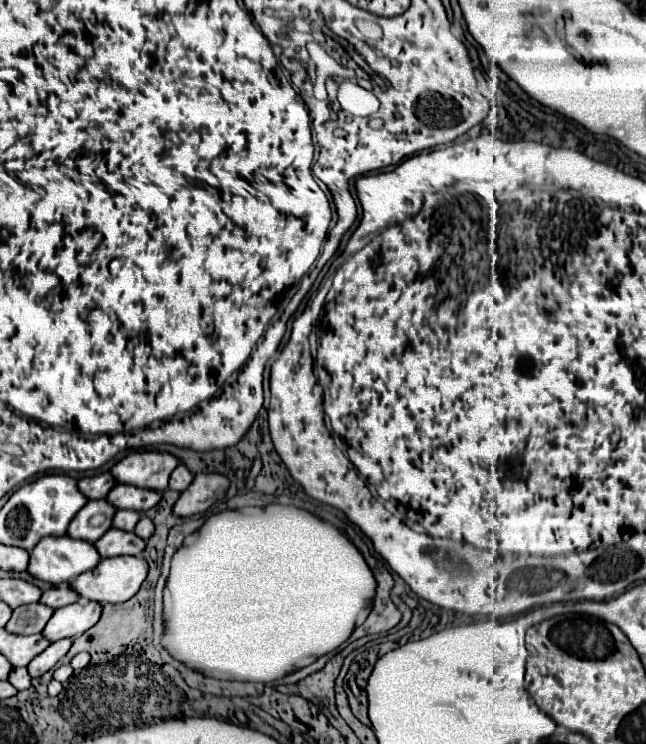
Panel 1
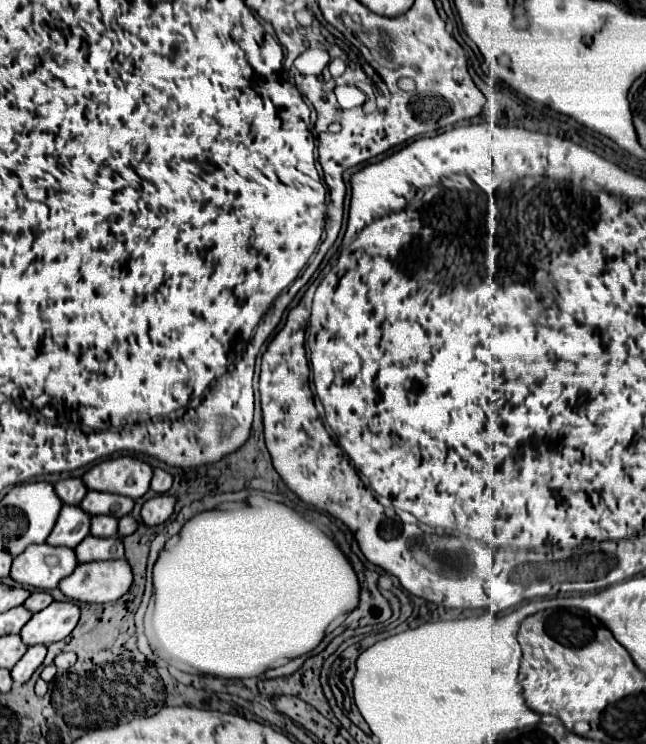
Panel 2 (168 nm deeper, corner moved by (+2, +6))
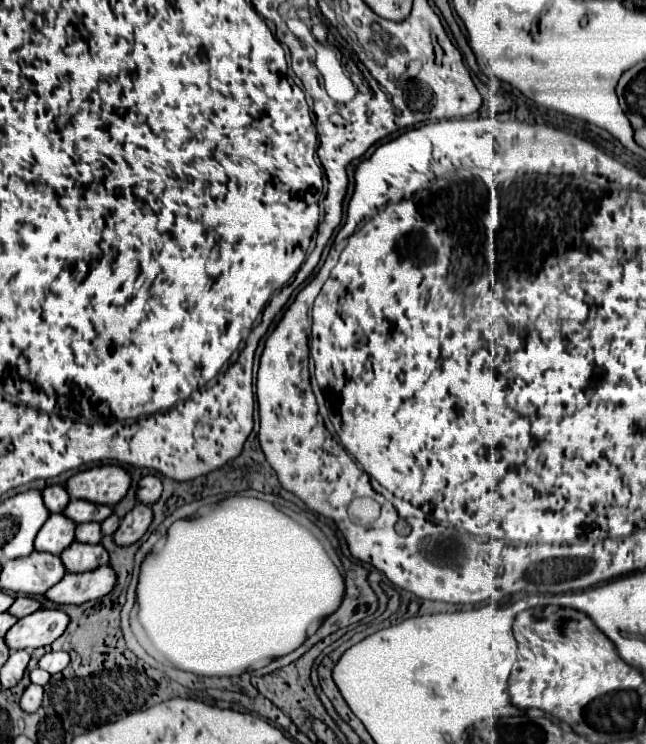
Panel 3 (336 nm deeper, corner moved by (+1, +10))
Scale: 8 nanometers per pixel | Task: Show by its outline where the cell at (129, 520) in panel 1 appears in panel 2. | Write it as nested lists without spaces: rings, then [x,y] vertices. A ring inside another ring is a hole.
[[[93,517],[89,533],[93,537],[115,537],[117,535],[117,519],[115,517]]]

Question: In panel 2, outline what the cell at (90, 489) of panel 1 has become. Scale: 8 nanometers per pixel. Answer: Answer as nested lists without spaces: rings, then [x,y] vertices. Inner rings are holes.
[[[63,479],[59,483],[55,483],[55,493],[61,499],[61,503],[65,505],[79,505],[79,501],[85,497],[87,487],[83,485],[81,479]]]

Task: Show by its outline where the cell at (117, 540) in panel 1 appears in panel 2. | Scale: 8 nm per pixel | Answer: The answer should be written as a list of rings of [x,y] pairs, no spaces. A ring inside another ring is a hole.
[[[87,537],[75,547],[77,563],[91,563],[91,561],[109,561],[109,559],[123,559],[123,543],[119,537]]]

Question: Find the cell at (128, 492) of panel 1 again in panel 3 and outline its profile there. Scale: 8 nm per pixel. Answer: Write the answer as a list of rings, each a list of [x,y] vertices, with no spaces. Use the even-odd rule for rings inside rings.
[[[70,501],[68,507],[64,509],[64,515],[76,523],[86,523],[86,521],[102,523],[112,513],[114,511],[110,505],[92,505],[92,501]]]

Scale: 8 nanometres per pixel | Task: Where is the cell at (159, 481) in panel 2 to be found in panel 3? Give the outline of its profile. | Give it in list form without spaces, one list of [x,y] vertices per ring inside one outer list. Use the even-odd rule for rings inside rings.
[[[146,475],[138,483],[138,501],[152,505],[162,493],[162,481],[156,475]]]

